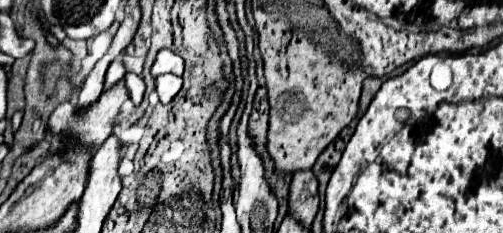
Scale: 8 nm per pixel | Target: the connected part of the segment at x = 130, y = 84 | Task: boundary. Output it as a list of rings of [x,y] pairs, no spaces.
[[[127,74],[127,90],[129,90],[129,96],[133,100],[133,104],[139,104],[143,100],[143,94],[145,94],[145,84],[143,80],[137,76],[137,74]]]

